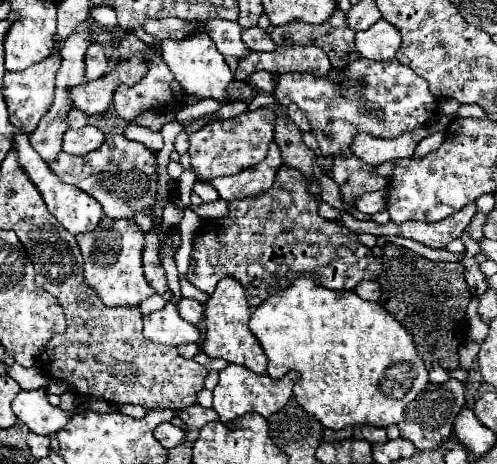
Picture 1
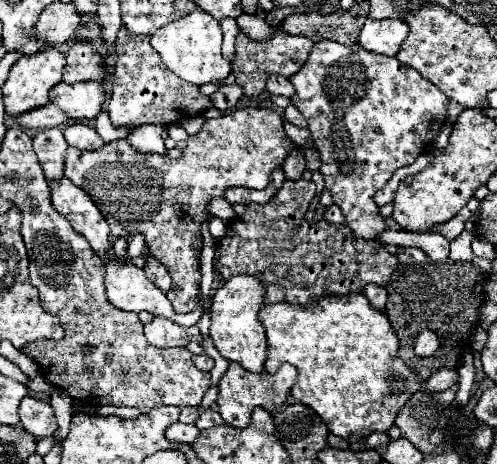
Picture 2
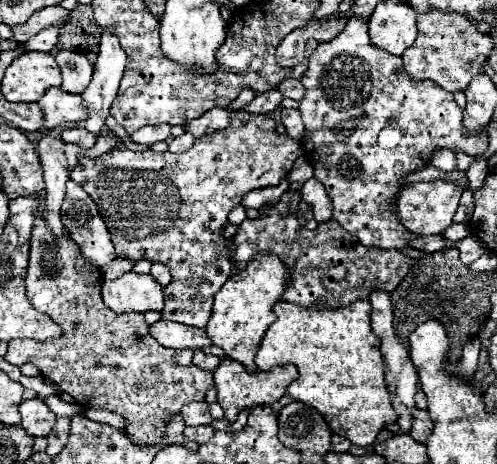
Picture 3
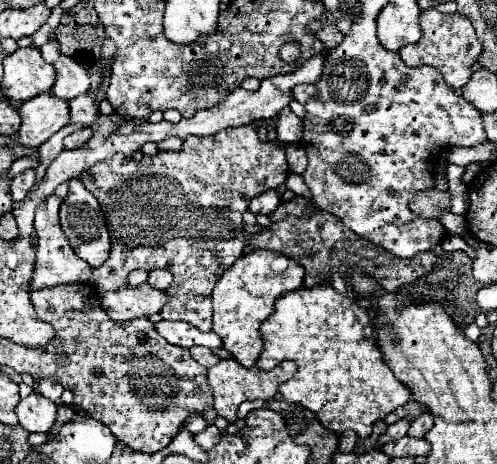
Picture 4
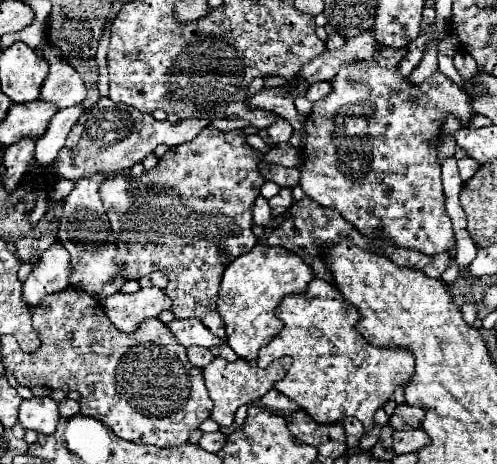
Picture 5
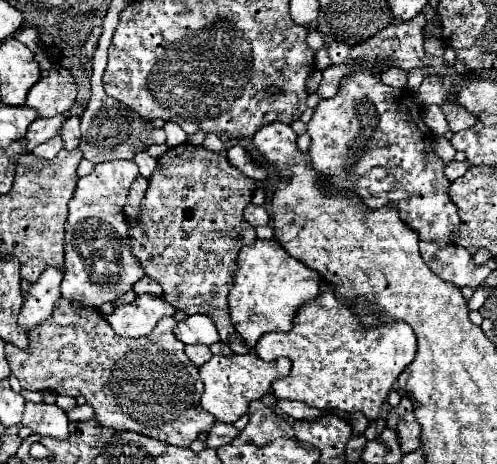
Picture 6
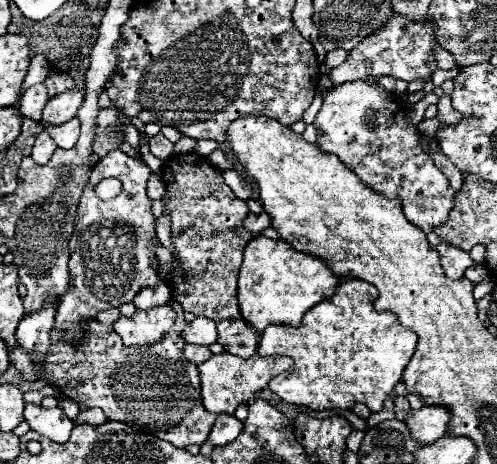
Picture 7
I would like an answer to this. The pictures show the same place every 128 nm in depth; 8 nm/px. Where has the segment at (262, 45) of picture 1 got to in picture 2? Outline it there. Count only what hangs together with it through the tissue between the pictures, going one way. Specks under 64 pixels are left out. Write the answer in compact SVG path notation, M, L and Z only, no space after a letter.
M240 14L240 16L236 18L236 22L238 22L240 30L246 32L252 40L266 40L266 38L270 38L272 32L274 32L274 28L268 26L266 20L260 18L260 16L256 16L256 14L252 14L252 16L250 16L250 14Z

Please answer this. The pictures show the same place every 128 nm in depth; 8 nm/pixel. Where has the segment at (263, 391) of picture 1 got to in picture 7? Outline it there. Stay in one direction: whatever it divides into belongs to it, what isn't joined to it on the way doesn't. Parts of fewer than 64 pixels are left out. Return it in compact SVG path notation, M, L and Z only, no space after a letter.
M228 352L214 354L210 360L198 364L200 380L202 380L202 404L208 412L214 414L234 414L240 402L248 402L254 392L266 388L268 380L286 372L292 366L292 360L286 356L270 356L262 358L258 354L250 358L240 358Z

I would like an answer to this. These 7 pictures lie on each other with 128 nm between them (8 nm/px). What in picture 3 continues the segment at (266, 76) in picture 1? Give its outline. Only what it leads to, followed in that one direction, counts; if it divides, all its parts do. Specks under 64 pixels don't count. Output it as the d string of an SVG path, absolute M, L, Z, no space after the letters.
M288 78L280 84L280 92L284 94L284 98L292 98L292 100L300 102L304 98L304 84L300 84L300 80Z

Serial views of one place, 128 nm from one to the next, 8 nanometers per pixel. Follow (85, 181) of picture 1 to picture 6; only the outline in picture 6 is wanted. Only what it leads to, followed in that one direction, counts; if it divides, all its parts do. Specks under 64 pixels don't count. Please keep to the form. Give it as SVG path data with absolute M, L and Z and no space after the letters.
M180 144L176 148L166 150L158 158L158 168L152 174L152 182L146 190L146 196L140 204L142 226L130 224L132 252L140 258L146 276L154 278L164 288L164 300L170 302L176 310L186 314L206 314L212 318L220 332L220 340L230 346L234 354L248 354L252 348L244 344L240 334L236 332L230 312L228 312L228 292L236 274L236 258L242 246L248 246L256 240L256 232L250 224L246 224L242 212L252 200L254 180L246 178L242 172L232 168L226 160L226 152L214 154L204 146Z

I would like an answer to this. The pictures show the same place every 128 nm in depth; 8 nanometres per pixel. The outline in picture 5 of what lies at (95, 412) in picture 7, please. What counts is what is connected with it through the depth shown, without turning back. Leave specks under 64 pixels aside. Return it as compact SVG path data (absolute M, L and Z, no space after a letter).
M70 398L60 402L58 408L60 408L60 416L76 416L76 414L80 414L80 404L76 400L70 400Z

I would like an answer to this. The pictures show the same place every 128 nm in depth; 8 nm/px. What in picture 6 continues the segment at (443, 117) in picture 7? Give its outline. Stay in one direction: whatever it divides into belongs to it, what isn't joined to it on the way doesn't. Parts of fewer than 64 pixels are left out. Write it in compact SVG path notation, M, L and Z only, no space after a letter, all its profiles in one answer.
M442 104L440 106L446 120L448 120L448 126L452 132L460 132L460 130L466 130L470 126L476 124L476 116L468 114L464 110L464 106L458 106L458 104Z

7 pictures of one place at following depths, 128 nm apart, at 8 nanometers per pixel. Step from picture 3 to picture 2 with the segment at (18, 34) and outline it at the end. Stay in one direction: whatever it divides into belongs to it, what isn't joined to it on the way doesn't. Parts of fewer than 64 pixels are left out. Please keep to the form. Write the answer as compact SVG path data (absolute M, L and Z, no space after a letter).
M54 2L48 8L44 8L34 32L38 40L44 40L44 44L58 46L68 42L78 26L80 26L80 14L76 12L74 4Z

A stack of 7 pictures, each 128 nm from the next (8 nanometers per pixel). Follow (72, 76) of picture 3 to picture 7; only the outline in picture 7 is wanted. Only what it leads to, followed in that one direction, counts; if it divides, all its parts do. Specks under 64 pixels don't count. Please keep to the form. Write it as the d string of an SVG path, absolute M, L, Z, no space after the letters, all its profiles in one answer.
M36 84L28 88L20 98L20 112L24 118L30 118L34 122L42 120L42 110L48 102L48 90L46 84Z

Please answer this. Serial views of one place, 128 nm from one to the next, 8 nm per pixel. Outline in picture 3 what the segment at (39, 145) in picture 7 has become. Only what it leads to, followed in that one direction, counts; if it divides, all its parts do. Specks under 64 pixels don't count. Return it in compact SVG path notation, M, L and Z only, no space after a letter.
M104 32L98 60L94 64L92 82L80 94L84 110L88 112L88 118L84 120L84 128L96 136L100 134L104 120L108 116L110 104L116 98L124 66L126 66L126 54L118 44L118 38L110 32Z

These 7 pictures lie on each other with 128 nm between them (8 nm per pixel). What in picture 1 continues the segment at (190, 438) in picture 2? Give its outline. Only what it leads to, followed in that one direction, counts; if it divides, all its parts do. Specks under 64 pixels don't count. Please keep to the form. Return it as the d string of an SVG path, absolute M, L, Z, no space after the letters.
M166 422L166 424L160 424L160 426L154 430L154 436L156 436L156 440L158 440L164 448L176 448L176 446L184 440L186 430L178 428L178 426L170 424L170 422Z

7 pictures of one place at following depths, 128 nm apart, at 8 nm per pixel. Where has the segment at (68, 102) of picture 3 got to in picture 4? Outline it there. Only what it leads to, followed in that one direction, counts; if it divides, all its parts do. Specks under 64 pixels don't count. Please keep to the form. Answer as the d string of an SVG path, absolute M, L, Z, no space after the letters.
M44 92L32 100L20 104L18 114L22 124L16 132L18 144L24 148L38 148L52 134L64 128L68 120L68 104L50 92Z

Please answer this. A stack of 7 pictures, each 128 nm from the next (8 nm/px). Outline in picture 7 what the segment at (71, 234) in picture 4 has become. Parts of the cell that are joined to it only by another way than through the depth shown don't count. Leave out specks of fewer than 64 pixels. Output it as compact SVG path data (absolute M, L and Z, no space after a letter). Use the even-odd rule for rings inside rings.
M122 150L108 152L92 168L90 184L84 188L84 194L80 198L80 204L78 204L78 210L76 210L76 226L74 226L74 234L70 238L70 288L64 294L62 302L58 304L58 312L56 312L56 320L54 320L54 328L60 332L64 342L84 344L86 328L96 318L98 312L108 310L108 308L120 308L122 304L132 302L136 292L140 292L140 288L148 288L148 286L160 282L156 248L154 248L156 242L158 242L156 230L154 230L156 216L152 214L152 198L146 192L150 176L152 176L152 170L144 160L132 158ZM110 176L114 176L122 182L122 192L114 200L102 202L94 194L92 188L102 178L110 178Z

